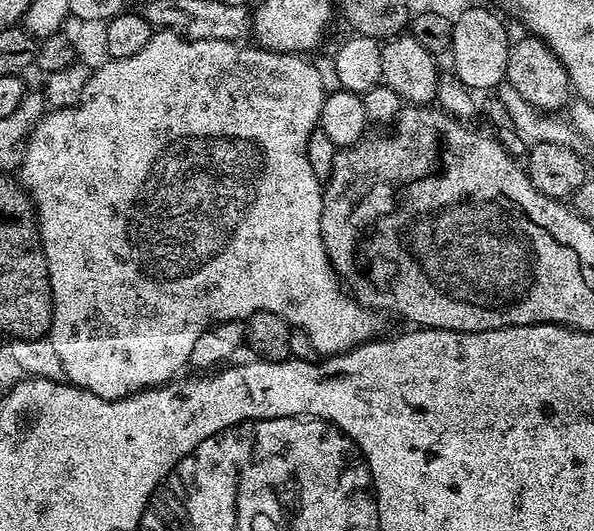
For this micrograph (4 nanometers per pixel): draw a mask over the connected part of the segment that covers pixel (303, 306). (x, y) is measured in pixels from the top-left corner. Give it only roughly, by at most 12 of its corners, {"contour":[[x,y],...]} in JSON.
{"contour":[[156,30],[17,179],[66,382],[258,311],[380,334],[321,237],[302,54]]}

